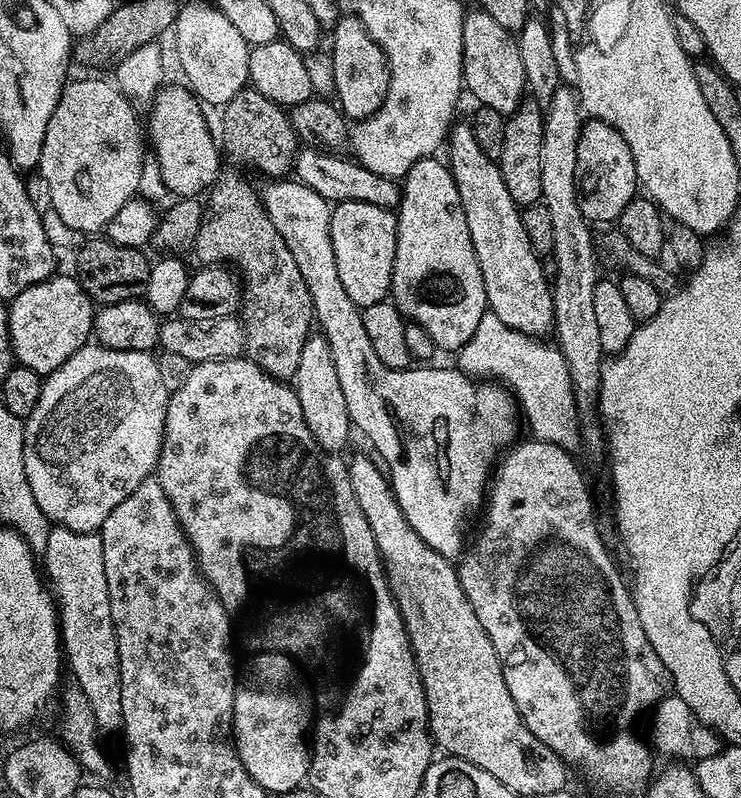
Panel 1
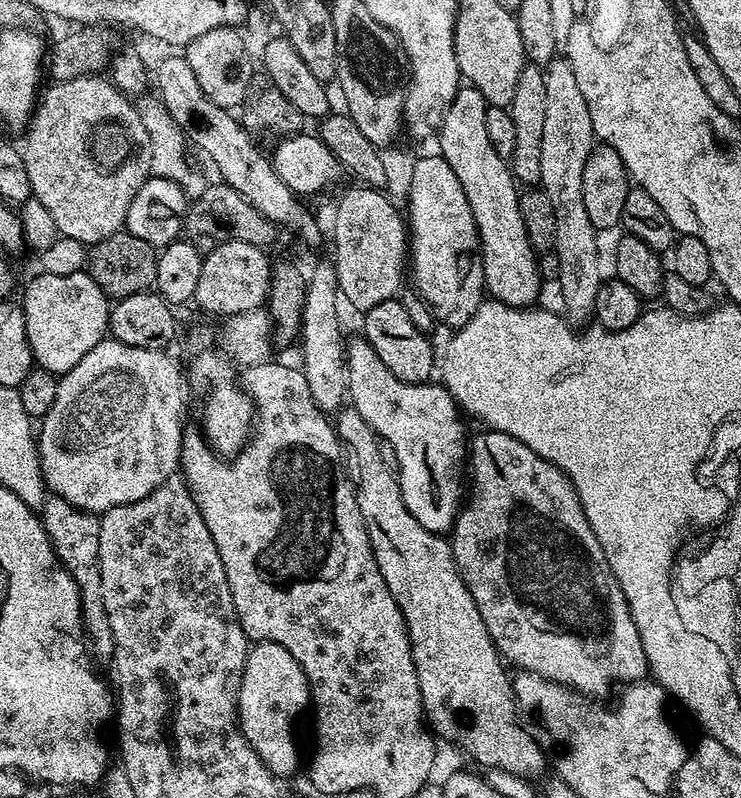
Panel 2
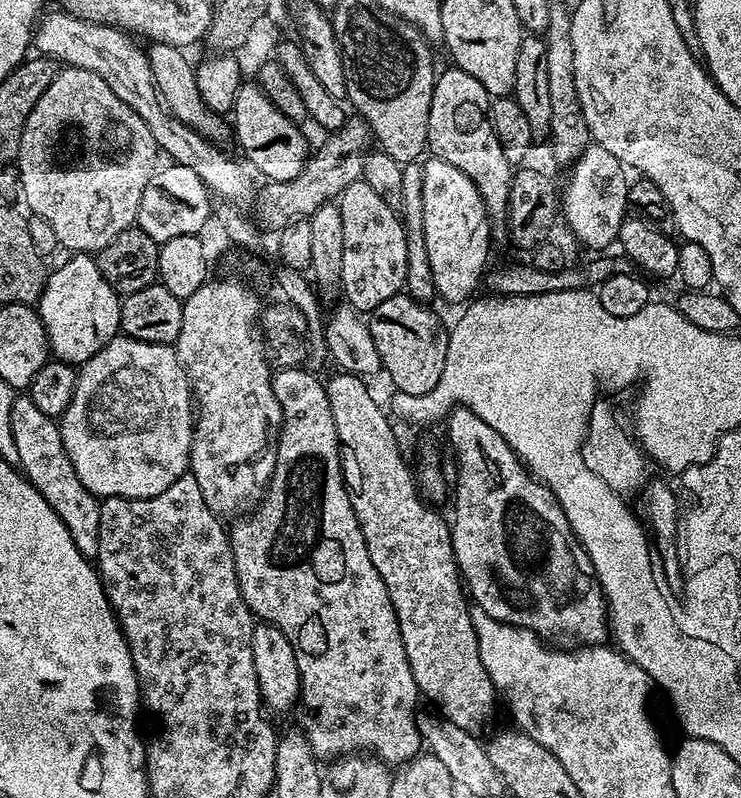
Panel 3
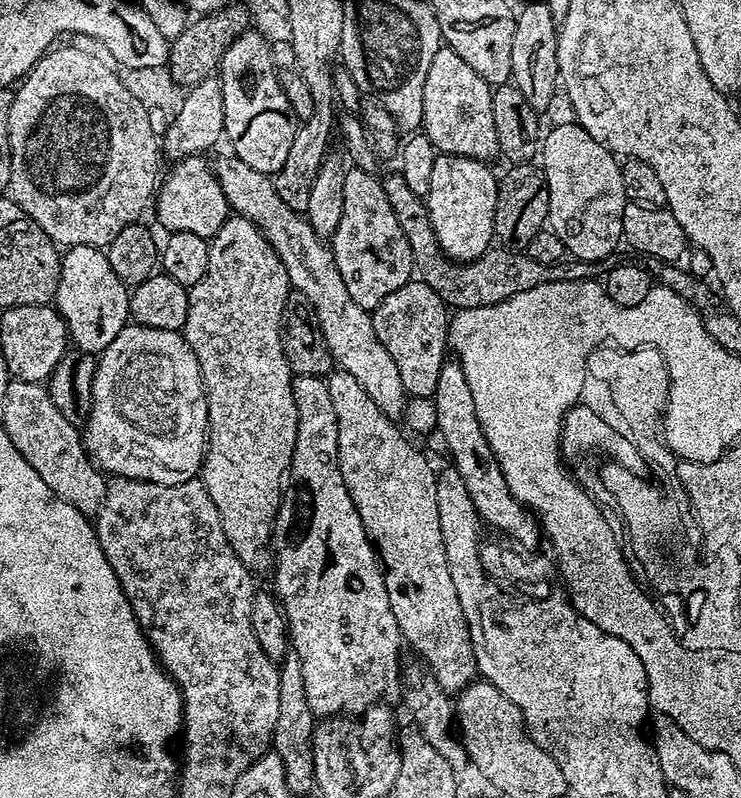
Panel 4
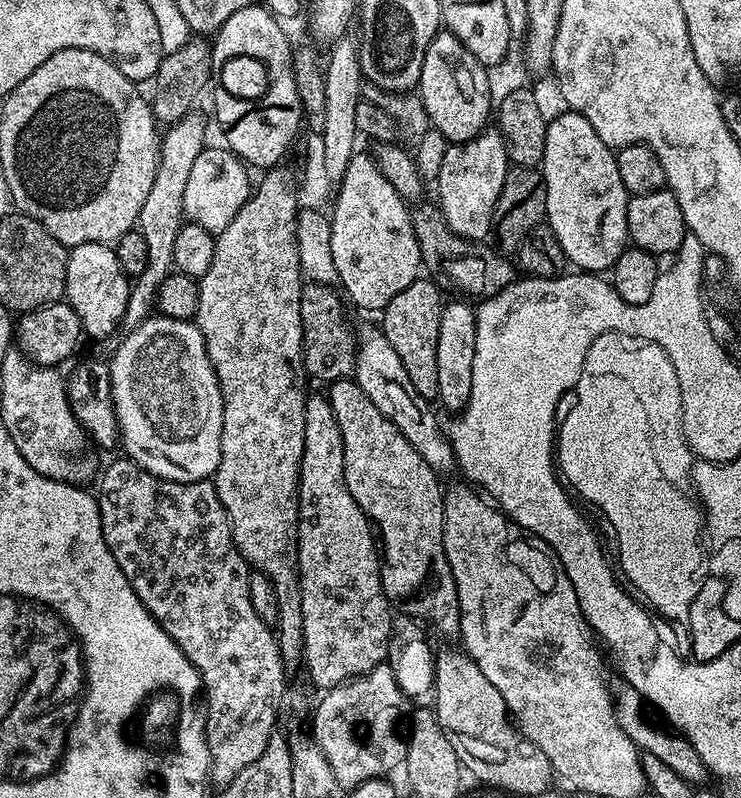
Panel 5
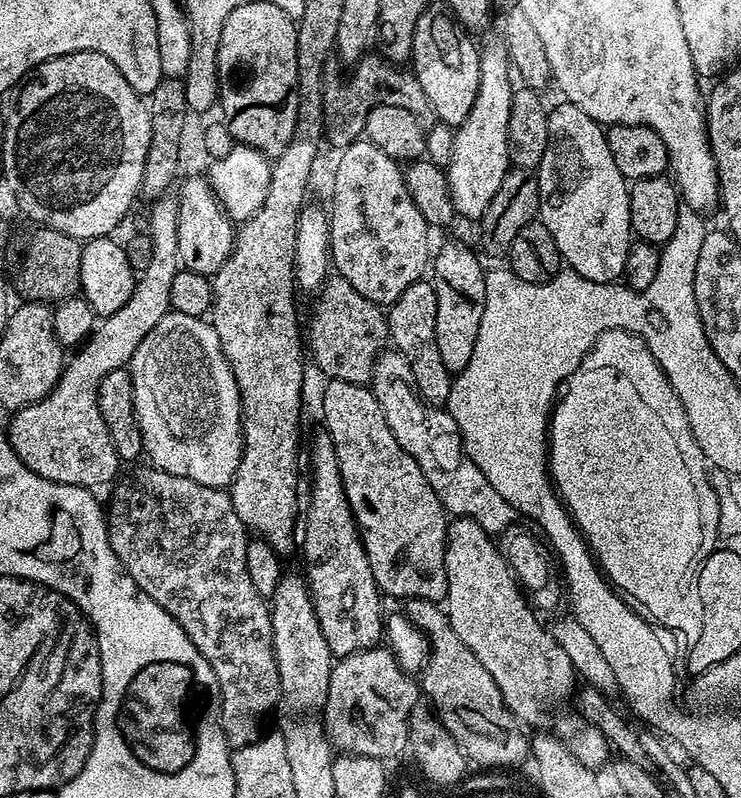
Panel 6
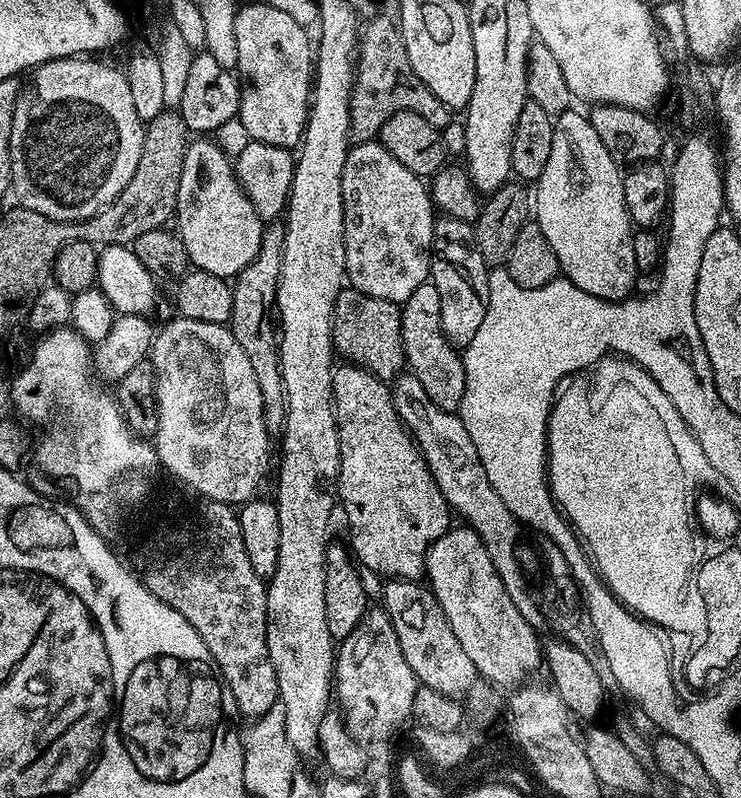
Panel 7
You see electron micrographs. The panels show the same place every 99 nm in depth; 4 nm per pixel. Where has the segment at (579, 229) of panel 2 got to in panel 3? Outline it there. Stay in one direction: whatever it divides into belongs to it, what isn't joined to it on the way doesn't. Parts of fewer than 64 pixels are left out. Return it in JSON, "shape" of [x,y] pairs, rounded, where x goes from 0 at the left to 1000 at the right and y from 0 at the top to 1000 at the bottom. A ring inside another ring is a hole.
{"shape":[[[748,3],[742,8],[742,28],[740,36],[733,40],[734,55],[737,56],[737,94],[742,112],[742,153],[740,164],[742,177],[745,175],[745,195],[756,206],[771,208],[776,206],[779,198],[794,187],[796,172],[791,148],[785,143],[785,128],[780,128],[780,108],[775,108],[775,58],[769,48],[769,33],[772,31],[772,18],[768,6]]]}

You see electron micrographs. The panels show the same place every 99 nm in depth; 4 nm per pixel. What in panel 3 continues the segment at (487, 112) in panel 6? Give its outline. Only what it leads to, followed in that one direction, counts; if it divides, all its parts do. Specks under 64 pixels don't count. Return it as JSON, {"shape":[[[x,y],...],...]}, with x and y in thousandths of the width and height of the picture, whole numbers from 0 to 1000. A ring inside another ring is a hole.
{"shape":[[[578,198],[571,202],[570,209],[575,323],[580,323],[580,343],[586,348],[590,372],[610,381],[619,376],[630,377],[646,356],[649,360],[656,346],[653,335],[659,331],[659,305],[664,301],[665,277],[659,273],[645,233],[640,233],[640,228],[634,228],[618,208],[607,208],[607,203],[601,201]]]}

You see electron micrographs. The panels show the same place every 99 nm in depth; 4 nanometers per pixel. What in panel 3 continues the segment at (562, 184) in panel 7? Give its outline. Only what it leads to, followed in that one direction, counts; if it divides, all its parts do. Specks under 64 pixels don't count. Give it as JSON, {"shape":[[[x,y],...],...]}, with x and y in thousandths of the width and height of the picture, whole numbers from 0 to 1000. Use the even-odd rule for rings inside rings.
{"shape":[[[795,179],[794,187],[788,189],[771,207],[772,222],[767,226],[767,237],[758,241],[758,276],[767,279],[767,286],[789,306],[794,311],[810,311],[804,313],[821,313],[833,305],[837,294],[837,284],[845,273],[850,257],[848,253],[849,222],[842,222],[845,217],[843,207],[837,204],[823,188],[818,188],[811,180]]]}

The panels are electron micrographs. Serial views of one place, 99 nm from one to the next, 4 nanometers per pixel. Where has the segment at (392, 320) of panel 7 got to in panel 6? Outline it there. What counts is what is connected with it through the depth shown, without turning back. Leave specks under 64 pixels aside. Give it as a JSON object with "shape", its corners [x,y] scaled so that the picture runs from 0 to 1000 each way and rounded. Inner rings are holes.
{"shape":[[[457,343],[439,351],[426,375],[418,404],[413,406],[413,431],[420,452],[422,449],[441,475],[495,482],[501,477],[507,451],[526,424],[520,390],[497,373],[490,373]]]}

